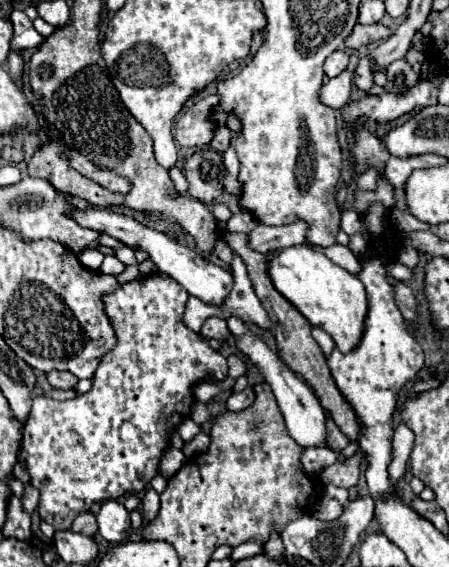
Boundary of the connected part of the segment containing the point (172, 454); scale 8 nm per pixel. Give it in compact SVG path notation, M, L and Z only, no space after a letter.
M168 447L164 451L164 455L162 455L162 459L160 459L160 465L158 465L160 475L164 475L166 479L170 479L184 465L184 461L186 461L186 457L184 457L184 453L180 449Z

